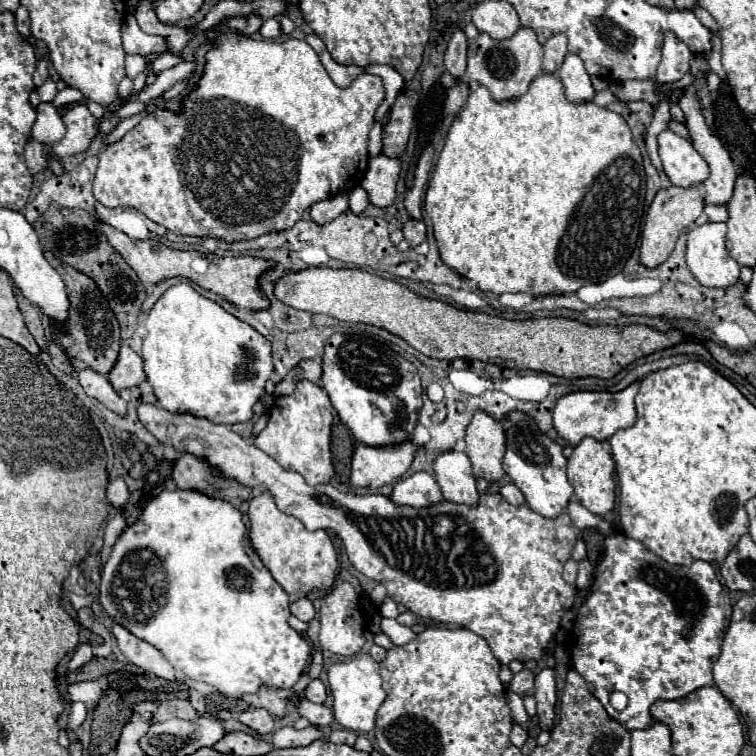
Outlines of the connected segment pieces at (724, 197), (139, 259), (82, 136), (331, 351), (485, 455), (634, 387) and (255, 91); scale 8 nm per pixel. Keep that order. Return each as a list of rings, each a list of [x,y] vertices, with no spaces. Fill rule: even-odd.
[[[690,89],[684,91],[684,95],[682,95],[682,99],[680,99],[680,107],[682,107],[684,115],[686,115],[686,127],[688,127],[690,135],[692,135],[692,145],[694,145],[694,149],[696,149],[696,151],[706,159],[706,163],[710,165],[710,177],[704,181],[704,187],[706,187],[706,191],[708,191],[708,195],[706,195],[704,201],[710,203],[710,205],[726,205],[726,203],[732,199],[734,183],[736,183],[736,179],[738,179],[738,173],[736,173],[736,169],[734,169],[734,165],[732,165],[732,159],[730,159],[728,151],[724,149],[724,145],[720,143],[720,139],[706,127],[704,117],[702,117],[700,107],[698,107],[698,101],[696,101],[696,97],[694,97],[694,93],[692,93]]]
[[[98,221],[94,225],[100,233],[104,233],[108,237],[108,243],[122,255],[124,261],[138,273],[140,281],[148,287],[154,285],[158,281],[173,277],[186,277],[188,281],[200,285],[202,289],[214,291],[218,295],[222,295],[224,299],[228,299],[230,303],[248,309],[248,311],[258,311],[258,309],[266,309],[270,305],[270,301],[266,299],[266,295],[262,293],[262,289],[258,287],[258,275],[266,269],[270,269],[274,263],[272,261],[264,261],[264,259],[256,259],[256,257],[218,257],[212,253],[198,253],[198,251],[176,251],[166,247],[164,243],[160,243],[158,239],[144,239],[144,241],[134,241],[128,235],[124,235],[122,231],[110,227],[104,221]]]
[[[76,103],[68,107],[62,113],[62,121],[66,125],[64,139],[52,145],[44,145],[44,155],[62,159],[62,157],[84,153],[90,147],[90,143],[100,135],[102,119],[94,117],[86,107],[86,103]]]
[[[332,335],[322,357],[322,387],[342,423],[360,443],[386,447],[412,439],[422,409],[422,385],[416,367],[392,349],[390,355],[386,355],[380,345]]]
[[[476,411],[472,423],[466,429],[466,455],[472,461],[474,477],[486,481],[502,479],[504,451],[504,427],[496,419],[490,419],[490,415],[486,415],[484,411]]]
[[[640,381],[630,383],[626,389],[610,393],[610,391],[576,391],[562,395],[554,407],[554,429],[558,435],[576,447],[584,437],[594,437],[596,441],[610,439],[618,429],[632,427],[636,423],[634,397],[638,393]]]
[[[236,31],[222,33],[218,45],[208,51],[208,63],[204,67],[204,75],[198,83],[198,89],[188,93],[184,97],[182,111],[176,115],[172,111],[156,109],[150,115],[144,115],[142,121],[128,131],[120,141],[106,147],[106,151],[100,153],[100,165],[94,175],[94,197],[104,207],[132,207],[144,213],[154,223],[164,225],[176,235],[208,235],[222,241],[240,241],[240,239],[254,239],[258,235],[270,233],[270,231],[282,231],[292,229],[294,223],[304,215],[304,211],[322,199],[334,197],[338,191],[352,191],[358,187],[364,179],[366,167],[368,167],[368,133],[374,125],[374,113],[378,105],[384,101],[384,87],[382,79],[376,75],[362,73],[358,75],[350,87],[340,89],[334,85],[334,81],[328,77],[324,65],[320,63],[316,51],[300,39],[286,39],[286,41],[270,41],[270,39],[254,39]]]

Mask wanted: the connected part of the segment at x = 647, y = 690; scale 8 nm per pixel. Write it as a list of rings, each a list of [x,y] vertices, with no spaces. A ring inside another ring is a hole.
[[[626,535],[608,537],[604,547],[606,553],[596,567],[592,593],[580,607],[576,625],[572,629],[572,665],[584,677],[590,693],[604,705],[612,719],[616,719],[628,731],[646,729],[652,723],[650,705],[654,701],[682,699],[694,689],[712,685],[712,665],[720,657],[722,639],[730,623],[730,615],[726,613],[728,601],[716,571],[708,561],[694,561],[690,567],[670,565],[646,549],[640,541]],[[614,691],[628,695],[628,707],[624,711],[616,711],[610,705],[610,695]]]

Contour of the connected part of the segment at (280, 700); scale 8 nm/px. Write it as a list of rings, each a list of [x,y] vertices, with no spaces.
[[[260,687],[258,693],[254,695],[244,695],[242,699],[252,705],[252,707],[260,707],[266,709],[272,717],[284,717],[286,715],[286,699],[294,693],[294,689],[286,691],[286,689],[268,689],[268,687]]]

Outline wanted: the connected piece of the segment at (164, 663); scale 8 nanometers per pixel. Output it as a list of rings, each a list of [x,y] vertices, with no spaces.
[[[114,623],[112,627],[112,633],[118,641],[118,647],[122,651],[122,655],[138,665],[140,669],[156,675],[156,677],[162,677],[162,679],[168,679],[168,681],[174,681],[176,679],[176,671],[174,667],[168,663],[168,659],[150,643],[134,637],[128,629],[124,629],[122,625]]]

